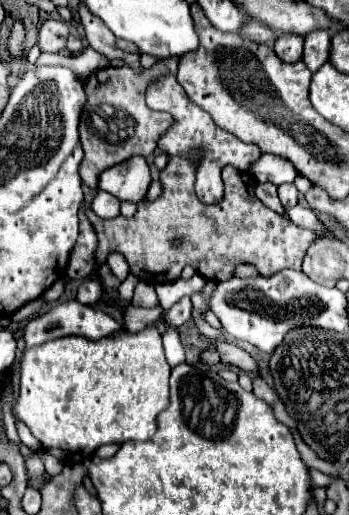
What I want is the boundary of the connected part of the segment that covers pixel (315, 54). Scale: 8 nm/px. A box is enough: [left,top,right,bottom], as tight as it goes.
[302,30,330,72]

